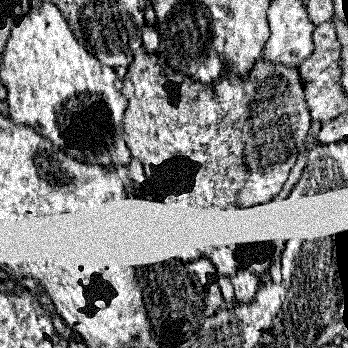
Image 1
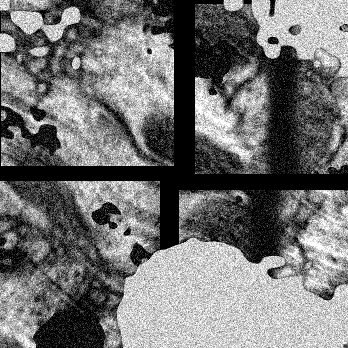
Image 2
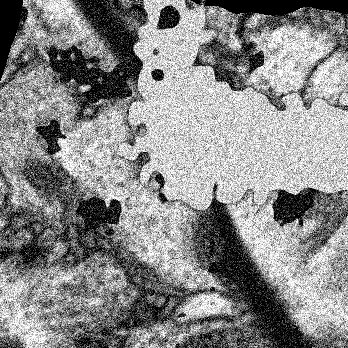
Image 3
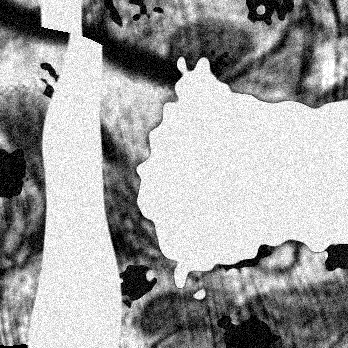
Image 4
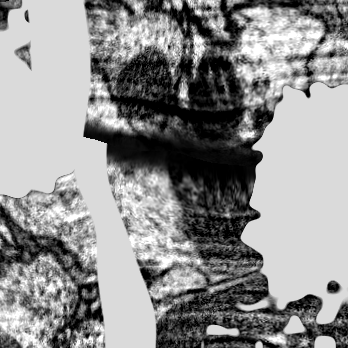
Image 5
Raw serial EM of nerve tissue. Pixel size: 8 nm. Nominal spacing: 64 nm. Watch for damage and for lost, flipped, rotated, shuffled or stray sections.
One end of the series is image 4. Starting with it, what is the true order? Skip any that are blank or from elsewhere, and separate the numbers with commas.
4, 2, 3, 5, 1

